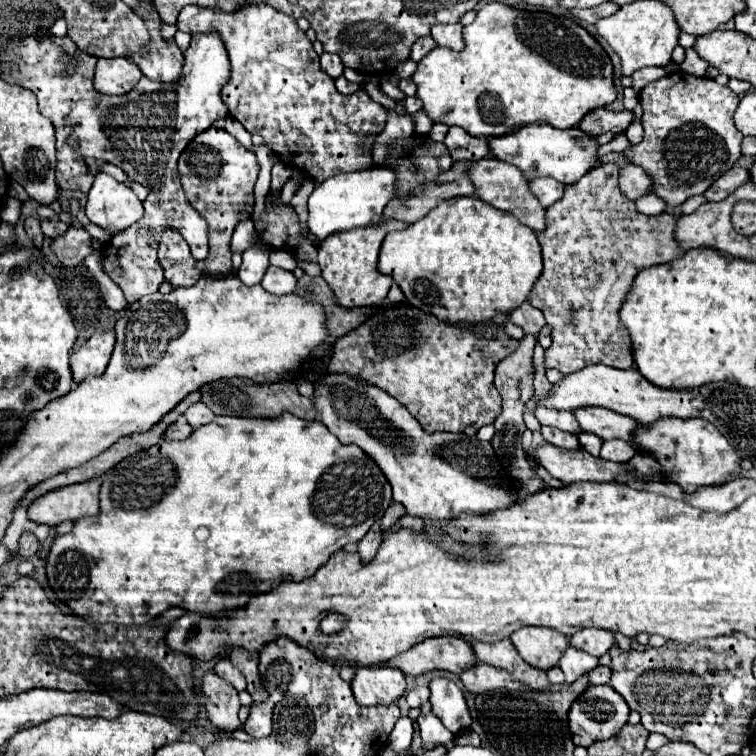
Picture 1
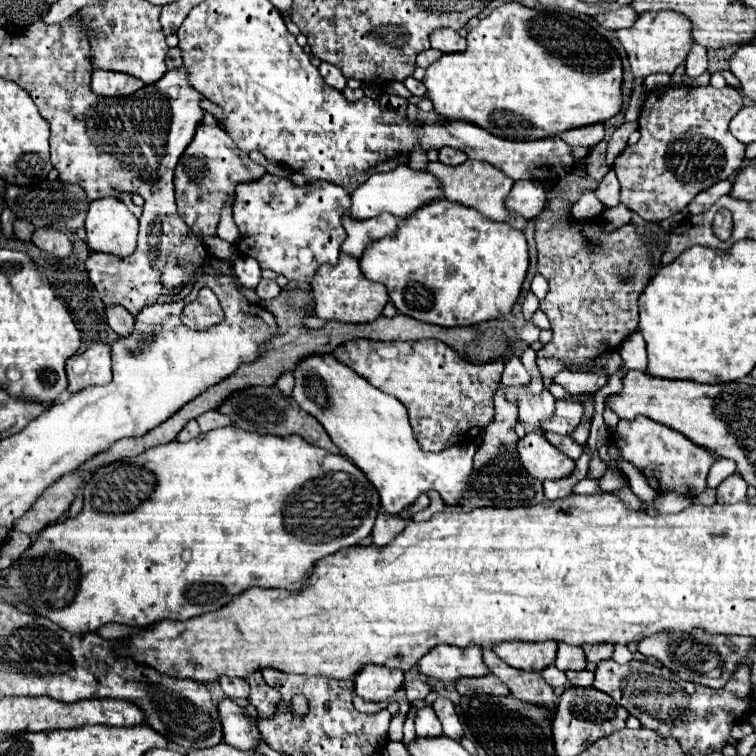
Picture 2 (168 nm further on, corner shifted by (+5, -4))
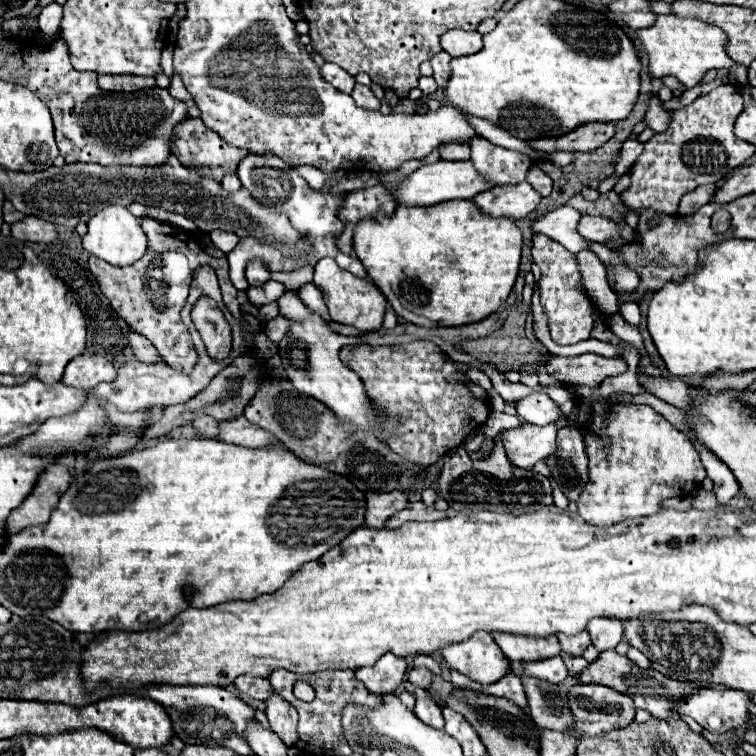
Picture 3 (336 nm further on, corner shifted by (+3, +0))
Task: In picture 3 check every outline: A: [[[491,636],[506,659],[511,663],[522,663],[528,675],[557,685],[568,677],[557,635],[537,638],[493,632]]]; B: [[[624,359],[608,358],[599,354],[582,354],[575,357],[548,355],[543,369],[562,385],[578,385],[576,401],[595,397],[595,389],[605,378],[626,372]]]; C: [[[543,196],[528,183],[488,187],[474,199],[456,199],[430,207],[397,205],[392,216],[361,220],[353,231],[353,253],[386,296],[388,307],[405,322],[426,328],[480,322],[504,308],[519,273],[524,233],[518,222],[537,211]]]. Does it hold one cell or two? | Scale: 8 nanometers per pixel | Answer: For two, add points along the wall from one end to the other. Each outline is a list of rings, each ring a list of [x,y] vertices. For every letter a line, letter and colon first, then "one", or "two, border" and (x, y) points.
A: two, border (560, 655), (541, 659), (522, 663)
B: one
C: two, border (473, 199), (488, 214), (509, 217), (517, 222)

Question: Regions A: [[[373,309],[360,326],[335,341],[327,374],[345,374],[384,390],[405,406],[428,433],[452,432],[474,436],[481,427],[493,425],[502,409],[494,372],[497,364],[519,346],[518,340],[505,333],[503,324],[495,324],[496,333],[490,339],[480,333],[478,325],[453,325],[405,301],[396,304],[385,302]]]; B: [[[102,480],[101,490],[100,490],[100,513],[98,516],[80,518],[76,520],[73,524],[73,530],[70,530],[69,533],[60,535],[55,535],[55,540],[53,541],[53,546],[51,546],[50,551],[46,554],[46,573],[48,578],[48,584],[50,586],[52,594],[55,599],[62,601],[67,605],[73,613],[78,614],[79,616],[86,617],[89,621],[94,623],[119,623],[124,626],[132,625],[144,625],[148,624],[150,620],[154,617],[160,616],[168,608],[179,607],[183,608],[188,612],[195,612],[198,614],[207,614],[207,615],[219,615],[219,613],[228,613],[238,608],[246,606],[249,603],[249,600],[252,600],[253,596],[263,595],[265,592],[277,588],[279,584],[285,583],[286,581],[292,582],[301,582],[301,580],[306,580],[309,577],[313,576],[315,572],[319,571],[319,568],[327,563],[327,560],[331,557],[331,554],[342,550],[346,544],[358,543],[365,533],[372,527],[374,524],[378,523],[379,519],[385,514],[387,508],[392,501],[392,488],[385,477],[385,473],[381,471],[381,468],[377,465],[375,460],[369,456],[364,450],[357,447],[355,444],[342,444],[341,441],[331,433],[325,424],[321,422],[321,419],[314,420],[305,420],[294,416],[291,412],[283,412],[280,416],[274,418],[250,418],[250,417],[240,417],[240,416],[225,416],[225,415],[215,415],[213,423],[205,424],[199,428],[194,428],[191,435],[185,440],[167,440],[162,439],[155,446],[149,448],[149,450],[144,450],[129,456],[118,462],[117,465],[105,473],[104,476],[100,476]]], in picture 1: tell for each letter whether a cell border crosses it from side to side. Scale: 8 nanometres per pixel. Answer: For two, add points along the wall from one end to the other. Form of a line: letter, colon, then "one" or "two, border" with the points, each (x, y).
A: one
B: one

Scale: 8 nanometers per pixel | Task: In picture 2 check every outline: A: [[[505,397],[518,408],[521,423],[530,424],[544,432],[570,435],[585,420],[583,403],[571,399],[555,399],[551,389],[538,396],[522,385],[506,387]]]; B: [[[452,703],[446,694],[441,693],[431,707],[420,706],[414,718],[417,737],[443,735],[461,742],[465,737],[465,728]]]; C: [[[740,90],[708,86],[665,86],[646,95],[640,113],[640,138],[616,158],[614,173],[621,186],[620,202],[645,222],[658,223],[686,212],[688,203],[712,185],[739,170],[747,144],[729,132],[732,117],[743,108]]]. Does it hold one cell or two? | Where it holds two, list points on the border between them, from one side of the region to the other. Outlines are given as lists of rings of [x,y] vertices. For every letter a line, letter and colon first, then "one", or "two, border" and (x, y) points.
A: two, border (555, 399), (553, 413), (539, 427)
B: two, border (431, 707), (441, 725), (443, 734)
C: one

